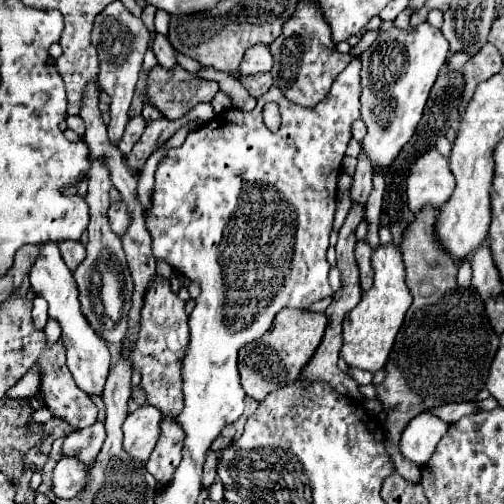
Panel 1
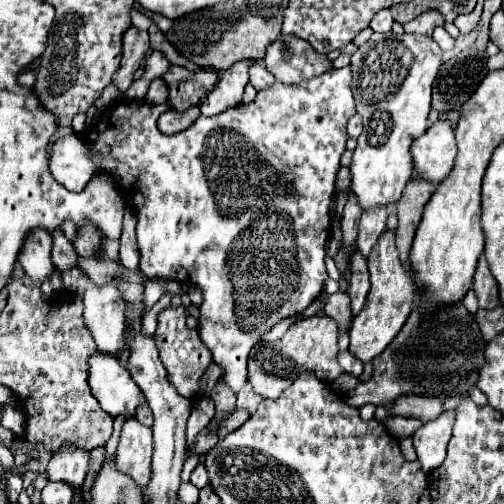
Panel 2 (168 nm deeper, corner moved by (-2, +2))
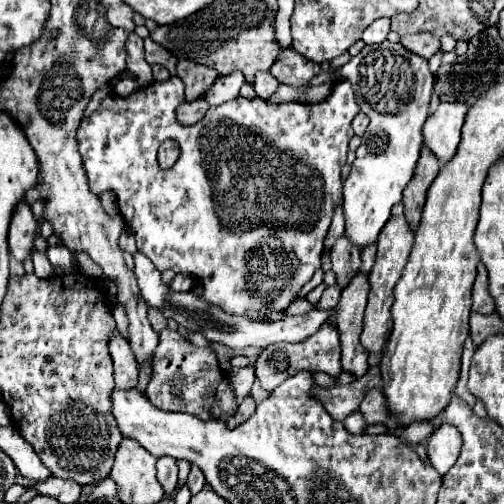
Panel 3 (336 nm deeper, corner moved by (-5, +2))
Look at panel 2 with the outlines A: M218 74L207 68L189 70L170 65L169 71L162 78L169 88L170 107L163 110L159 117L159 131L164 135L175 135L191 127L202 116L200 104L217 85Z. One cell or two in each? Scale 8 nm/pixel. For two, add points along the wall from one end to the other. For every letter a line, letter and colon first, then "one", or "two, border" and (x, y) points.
A: two, border (199, 106), (193, 105), (184, 110), (170, 107)

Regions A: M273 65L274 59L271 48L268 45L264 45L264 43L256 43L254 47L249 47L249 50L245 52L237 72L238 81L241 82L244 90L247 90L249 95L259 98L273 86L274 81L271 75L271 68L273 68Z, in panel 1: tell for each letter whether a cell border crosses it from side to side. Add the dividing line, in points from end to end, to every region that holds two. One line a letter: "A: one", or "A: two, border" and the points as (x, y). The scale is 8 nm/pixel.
A: two, border (270, 72), (261, 71), (253, 74), (237, 75)

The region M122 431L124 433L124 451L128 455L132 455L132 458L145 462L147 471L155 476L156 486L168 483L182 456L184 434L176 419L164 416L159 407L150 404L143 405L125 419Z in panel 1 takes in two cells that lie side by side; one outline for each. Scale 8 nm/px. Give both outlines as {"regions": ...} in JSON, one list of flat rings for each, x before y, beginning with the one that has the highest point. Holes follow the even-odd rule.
{"regions":[[[150,404,130,413,122,425,124,451,140,462,147,462,159,440,163,417,159,407]],[[164,416,160,425,159,440,148,461,145,462,147,471,155,476,156,486,170,481,181,460,183,439,183,430,177,424,176,419]]]}

